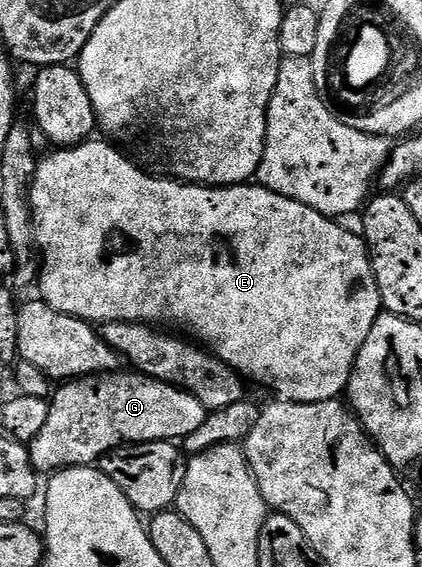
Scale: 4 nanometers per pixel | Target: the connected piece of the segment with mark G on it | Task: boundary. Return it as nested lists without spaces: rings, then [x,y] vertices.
[[[139,371],[124,372],[102,373],[95,377],[66,381],[51,394],[46,423],[30,442],[32,466],[37,474],[51,475],[62,469],[71,469],[73,465],[95,466],[100,458],[122,445],[141,445],[143,441],[176,443],[194,435],[194,431],[202,427],[209,411],[188,390],[147,377]]]

